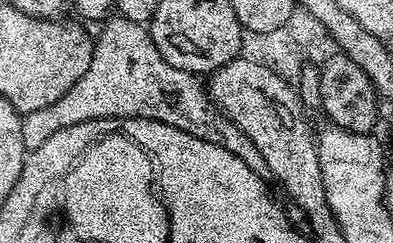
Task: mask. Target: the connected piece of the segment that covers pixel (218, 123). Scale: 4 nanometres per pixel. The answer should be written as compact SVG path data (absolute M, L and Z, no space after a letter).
M111 18L108 24L101 28L98 35L94 40L95 48L93 57L89 61L89 69L85 69L81 79L64 95L57 97L57 101L53 101L51 105L45 105L45 109L37 109L33 113L22 116L21 137L23 146L28 152L37 149L37 145L41 145L45 137L57 133L57 129L65 129L68 125L81 125L81 121L152 119L165 121L165 125L177 125L177 129L185 129L185 133L193 133L193 137L213 141L213 145L221 145L229 149L229 153L237 153L237 157L241 157L241 161L245 161L245 165L249 165L249 169L253 169L258 175L268 174L265 161L262 160L261 153L257 151L257 146L253 145L253 141L212 103L205 90L204 80L196 72L177 69L177 65L169 65L169 61L161 57L157 45L151 40L150 30L144 24L134 23L124 18Z

